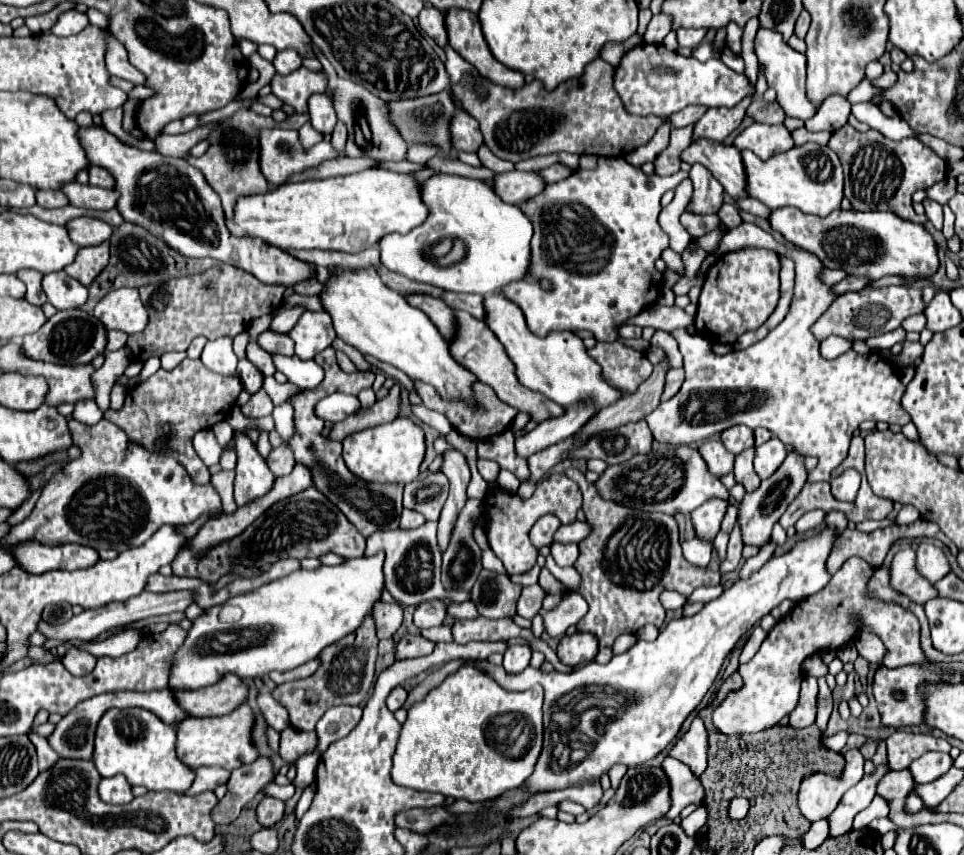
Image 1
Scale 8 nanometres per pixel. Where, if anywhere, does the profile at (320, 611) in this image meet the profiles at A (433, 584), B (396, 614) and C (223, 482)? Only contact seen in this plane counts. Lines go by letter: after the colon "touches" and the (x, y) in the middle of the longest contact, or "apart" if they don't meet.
A: touches (383, 564)
B: touches (375, 606)
C: apart

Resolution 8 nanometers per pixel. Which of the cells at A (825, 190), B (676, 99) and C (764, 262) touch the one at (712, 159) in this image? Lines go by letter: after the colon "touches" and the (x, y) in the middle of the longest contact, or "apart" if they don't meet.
A: touches (745, 174)
B: apart
C: apart

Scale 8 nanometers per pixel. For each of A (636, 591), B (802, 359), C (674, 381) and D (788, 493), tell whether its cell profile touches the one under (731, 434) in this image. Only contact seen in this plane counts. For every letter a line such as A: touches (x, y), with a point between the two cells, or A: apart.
A: apart
B: touches (735, 425)
C: apart
D: apart

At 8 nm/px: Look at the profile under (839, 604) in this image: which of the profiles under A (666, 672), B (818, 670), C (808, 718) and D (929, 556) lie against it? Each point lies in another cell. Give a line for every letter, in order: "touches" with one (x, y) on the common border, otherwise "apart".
A: touches (816, 592)
B: touches (805, 659)
C: touches (799, 696)
D: apart

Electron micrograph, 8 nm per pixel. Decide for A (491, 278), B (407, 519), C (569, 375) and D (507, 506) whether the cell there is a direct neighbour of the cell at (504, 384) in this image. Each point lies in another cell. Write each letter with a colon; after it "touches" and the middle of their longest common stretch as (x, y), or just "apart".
A: apart
B: apart
C: touches (515, 369)
D: apart

